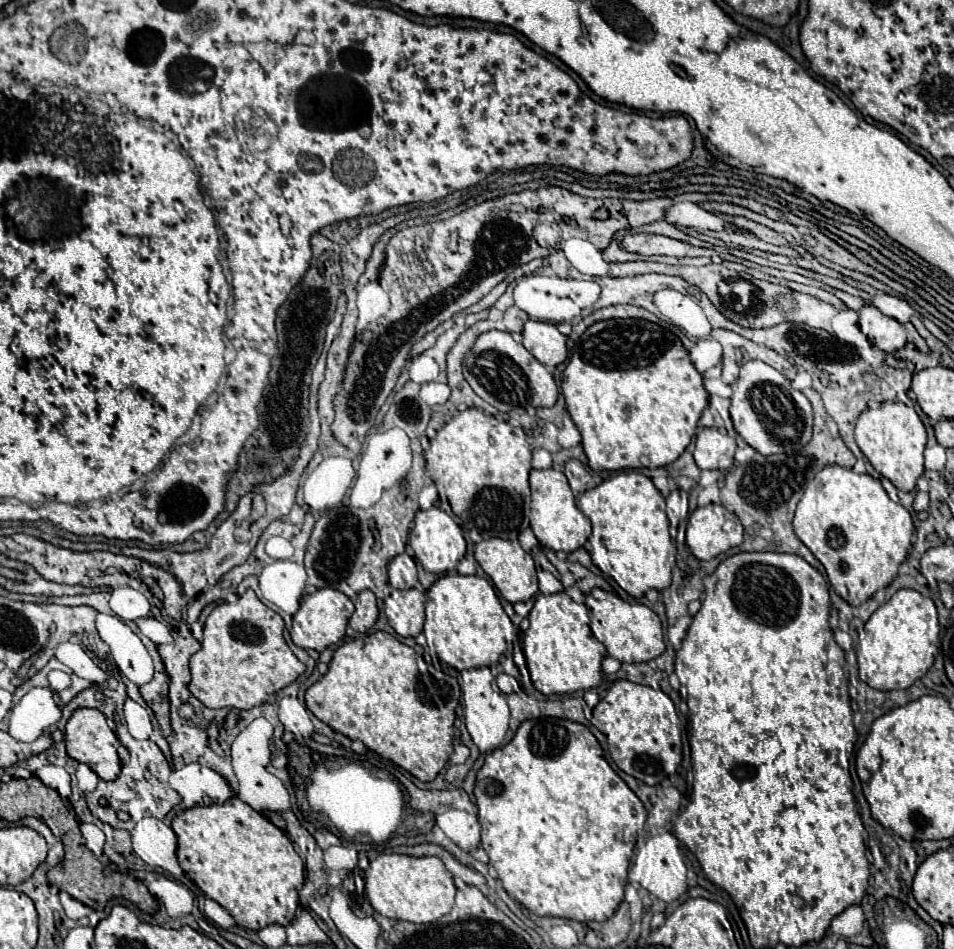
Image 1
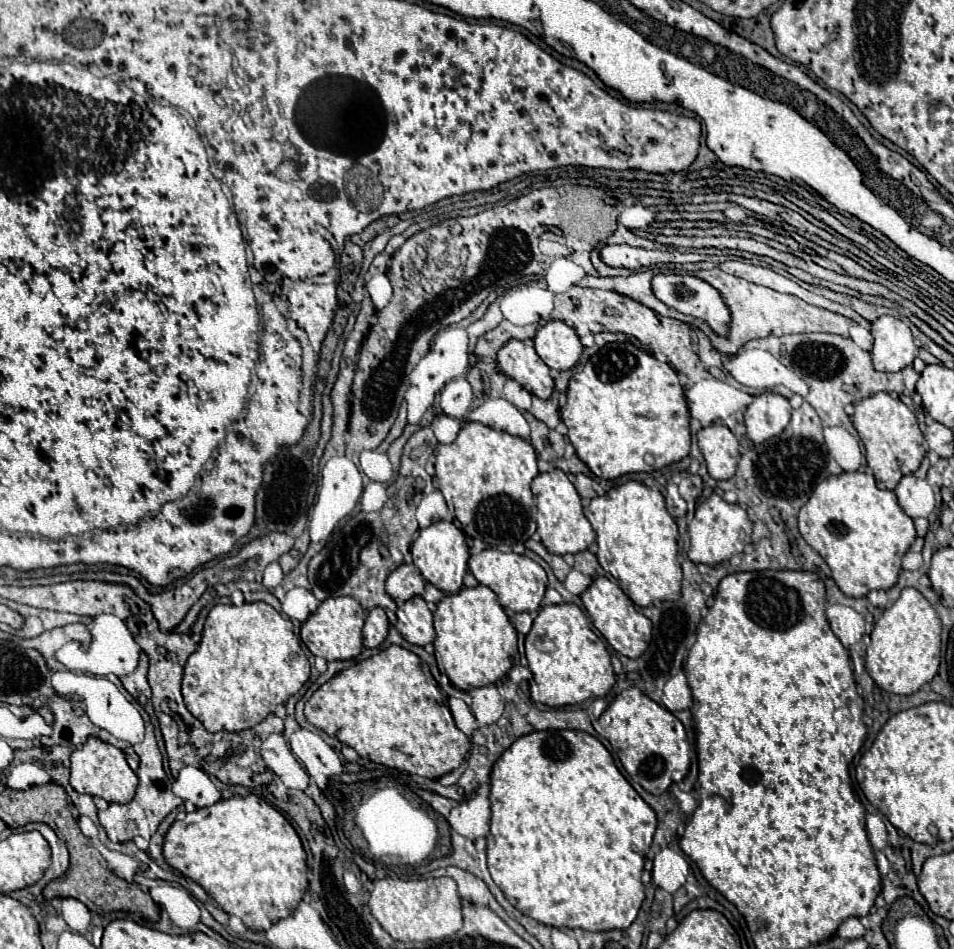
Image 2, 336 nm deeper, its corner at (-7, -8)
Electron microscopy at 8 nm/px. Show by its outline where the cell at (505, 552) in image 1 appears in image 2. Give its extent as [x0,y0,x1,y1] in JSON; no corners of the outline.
[468,546,548,612]

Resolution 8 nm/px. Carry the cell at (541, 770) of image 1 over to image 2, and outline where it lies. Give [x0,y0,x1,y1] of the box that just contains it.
[486,730,656,932]

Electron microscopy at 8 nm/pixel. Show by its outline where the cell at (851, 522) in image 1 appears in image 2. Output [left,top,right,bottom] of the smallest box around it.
[798,472,916,598]

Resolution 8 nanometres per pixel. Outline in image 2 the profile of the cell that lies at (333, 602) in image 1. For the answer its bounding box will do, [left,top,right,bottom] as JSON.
[300,596,364,662]

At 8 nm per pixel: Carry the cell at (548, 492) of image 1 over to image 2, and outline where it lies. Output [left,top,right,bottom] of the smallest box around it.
[532,468,596,554]

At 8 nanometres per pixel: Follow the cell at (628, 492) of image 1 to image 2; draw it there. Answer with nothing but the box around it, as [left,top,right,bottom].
[584,482,682,606]

